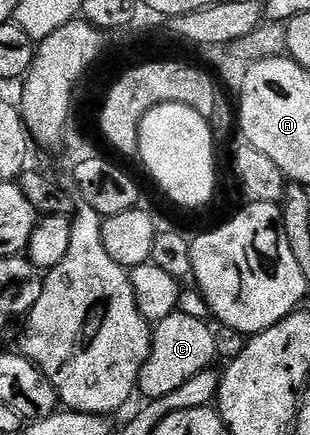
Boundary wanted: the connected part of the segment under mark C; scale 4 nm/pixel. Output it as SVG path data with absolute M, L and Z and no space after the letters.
M174 313L166 320L155 323L152 332L152 351L140 373L139 393L151 400L158 396L167 396L174 388L182 388L190 376L200 374L213 365L216 358L213 327L205 320L194 320L194 316Z

